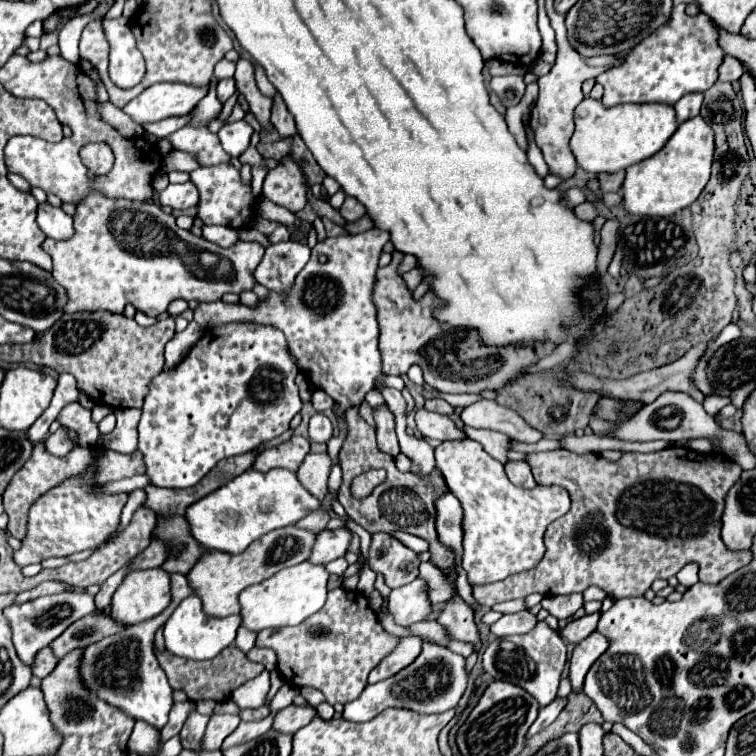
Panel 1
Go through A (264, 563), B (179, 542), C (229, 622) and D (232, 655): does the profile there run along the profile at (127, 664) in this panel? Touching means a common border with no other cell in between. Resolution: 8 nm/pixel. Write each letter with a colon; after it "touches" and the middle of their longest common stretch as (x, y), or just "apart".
A: touches (190, 583)
B: touches (178, 573)
C: touches (176, 606)
D: touches (162, 669)

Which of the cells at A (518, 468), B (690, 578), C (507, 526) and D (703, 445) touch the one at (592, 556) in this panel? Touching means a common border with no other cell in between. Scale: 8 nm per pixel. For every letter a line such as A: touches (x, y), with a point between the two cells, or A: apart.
A: touches (532, 472)
B: touches (694, 563)
C: touches (543, 537)
D: touches (699, 452)

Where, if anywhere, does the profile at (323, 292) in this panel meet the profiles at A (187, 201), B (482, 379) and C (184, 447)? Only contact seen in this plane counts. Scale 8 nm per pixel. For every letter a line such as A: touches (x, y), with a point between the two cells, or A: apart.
A: apart
B: touches (376, 320)
C: touches (257, 324)

